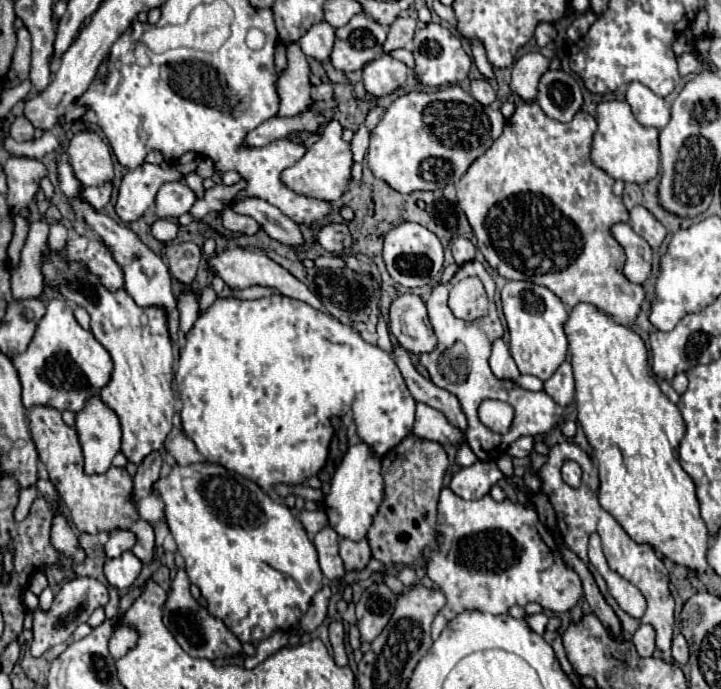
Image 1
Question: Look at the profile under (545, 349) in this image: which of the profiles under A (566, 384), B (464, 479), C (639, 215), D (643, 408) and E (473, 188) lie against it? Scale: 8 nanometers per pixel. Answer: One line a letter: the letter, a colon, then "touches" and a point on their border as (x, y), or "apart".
A: touches (555, 370)
B: apart
C: apart
D: touches (565, 332)
E: touches (542, 286)

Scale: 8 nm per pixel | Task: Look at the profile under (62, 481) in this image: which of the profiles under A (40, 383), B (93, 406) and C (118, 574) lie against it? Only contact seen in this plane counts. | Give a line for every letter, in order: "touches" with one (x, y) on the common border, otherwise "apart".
A: touches (45, 406)
B: touches (83, 458)
C: touches (137, 557)

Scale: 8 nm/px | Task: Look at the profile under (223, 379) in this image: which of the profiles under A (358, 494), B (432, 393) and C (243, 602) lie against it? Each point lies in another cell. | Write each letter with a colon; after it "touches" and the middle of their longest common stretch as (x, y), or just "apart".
A: touches (372, 449)
B: touches (403, 378)
C: touches (241, 475)

